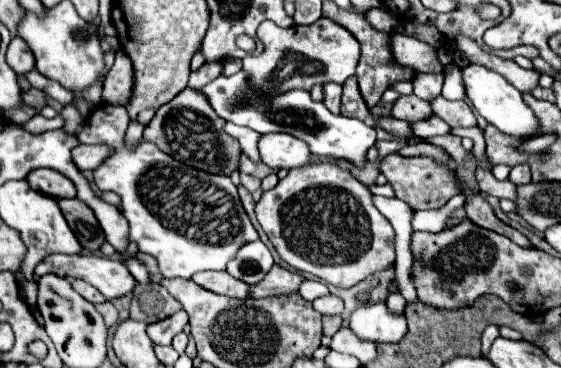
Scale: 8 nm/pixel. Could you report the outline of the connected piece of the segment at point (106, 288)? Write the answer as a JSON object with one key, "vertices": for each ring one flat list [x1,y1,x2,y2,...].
{"vertices":[[51,254,41,260,35,268,37,276,57,274,61,278,81,278,95,286,107,300,133,292,135,278,127,272,127,266,119,260,105,256,83,256,83,254]]}

